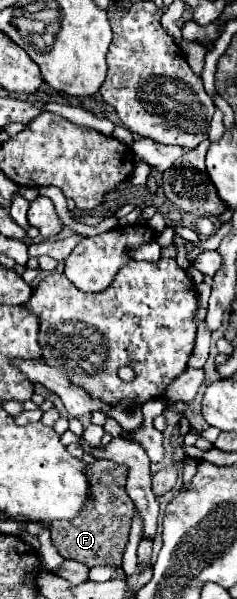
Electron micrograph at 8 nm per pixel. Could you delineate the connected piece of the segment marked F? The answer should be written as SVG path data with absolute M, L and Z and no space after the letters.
M100 459L88 465L88 477L92 485L92 499L84 505L82 513L74 521L54 521L50 527L52 543L64 559L80 561L86 567L94 565L122 565L122 551L128 543L128 531L132 521L132 499L124 493L124 473L108 471L108 459Z

